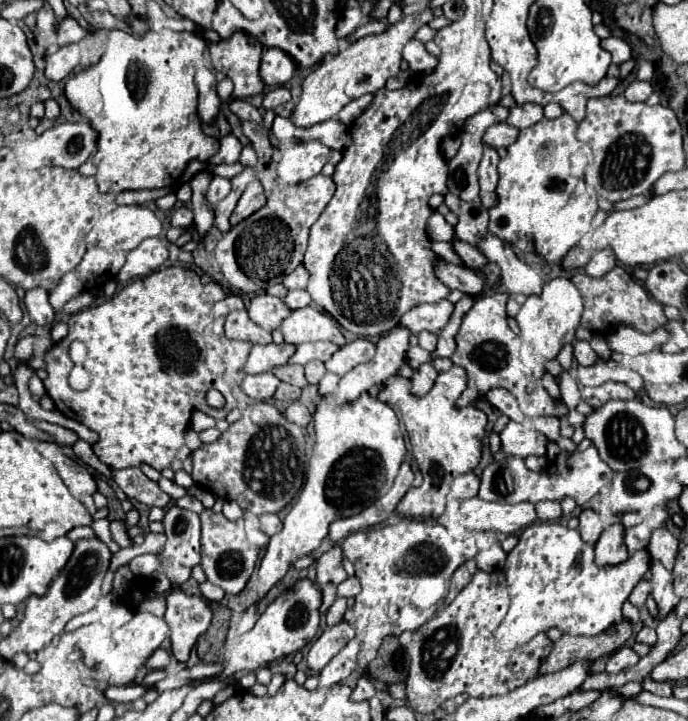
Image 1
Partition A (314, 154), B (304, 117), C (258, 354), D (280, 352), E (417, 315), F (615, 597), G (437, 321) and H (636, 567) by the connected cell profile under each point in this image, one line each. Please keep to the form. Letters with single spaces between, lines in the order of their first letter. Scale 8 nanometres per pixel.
A
B
C D
E G
F H

